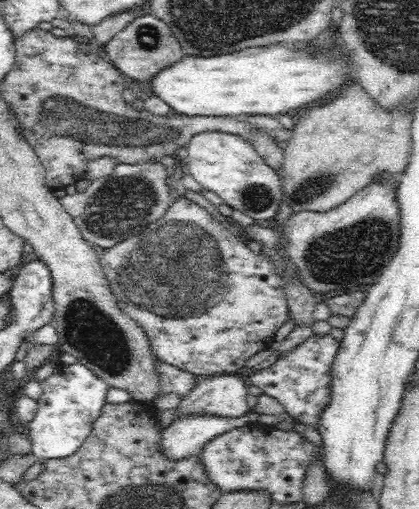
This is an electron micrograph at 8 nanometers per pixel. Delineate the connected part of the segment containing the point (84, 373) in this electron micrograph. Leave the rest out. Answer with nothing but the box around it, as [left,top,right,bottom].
[26,362,110,463]

